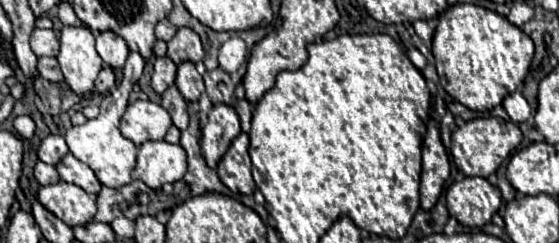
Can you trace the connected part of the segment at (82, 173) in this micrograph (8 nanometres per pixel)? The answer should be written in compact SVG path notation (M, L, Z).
M71 152L65 158L61 158L61 162L57 164L57 172L61 180L77 184L89 194L97 194L101 190L101 182L93 174L93 170L87 164L83 164L81 160L77 160Z

